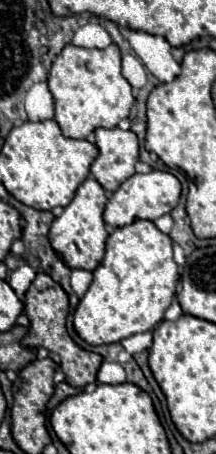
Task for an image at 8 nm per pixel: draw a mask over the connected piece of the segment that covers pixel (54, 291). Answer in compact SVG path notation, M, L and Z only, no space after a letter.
M37 273L35 281L31 283L31 287L25 293L23 305L25 305L25 313L27 313L29 321L31 321L31 325L29 325L29 333L23 337L21 343L25 347L45 347L51 353L51 357L59 363L61 371L65 373L65 381L71 387L83 389L85 385L93 383L97 379L97 369L99 369L103 357L97 355L97 353L91 353L91 351L81 349L67 335L65 319L67 319L67 313L69 313L69 297L61 289L61 285L57 281L53 281L47 273Z

